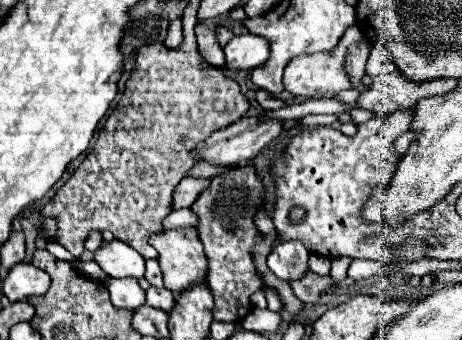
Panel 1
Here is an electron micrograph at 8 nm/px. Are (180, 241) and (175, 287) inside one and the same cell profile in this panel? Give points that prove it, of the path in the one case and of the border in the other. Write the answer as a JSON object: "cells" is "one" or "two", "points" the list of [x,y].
{"cells":"one","points":[[176,274]]}

